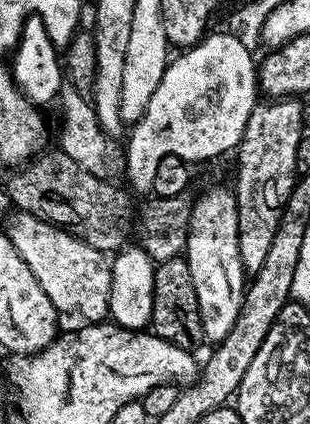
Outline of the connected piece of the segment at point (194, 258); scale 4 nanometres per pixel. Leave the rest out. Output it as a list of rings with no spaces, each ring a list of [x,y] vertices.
[[[214,185],[199,195],[190,207],[190,228],[186,234],[184,256],[196,287],[202,336],[210,343],[223,341],[240,315],[244,296],[244,270],[238,246],[238,208],[233,192]]]

